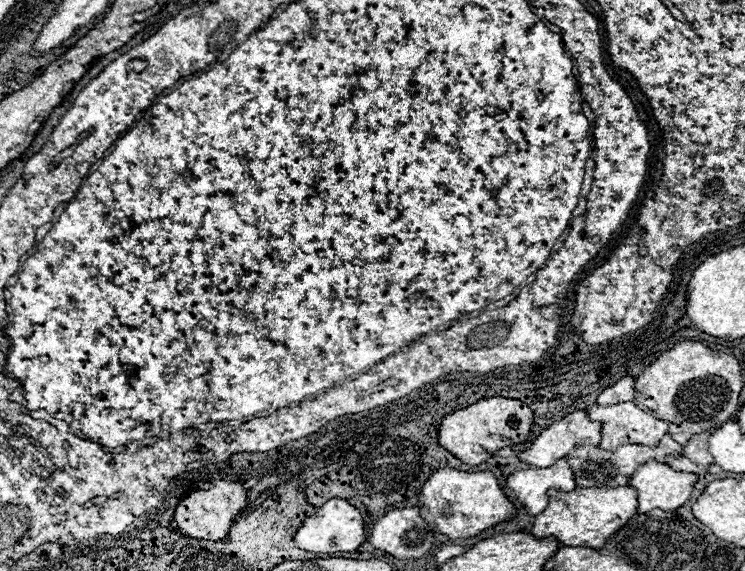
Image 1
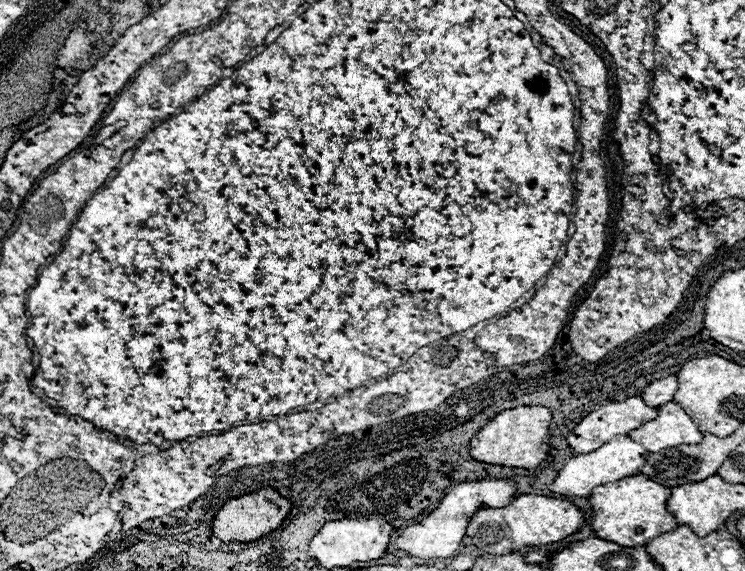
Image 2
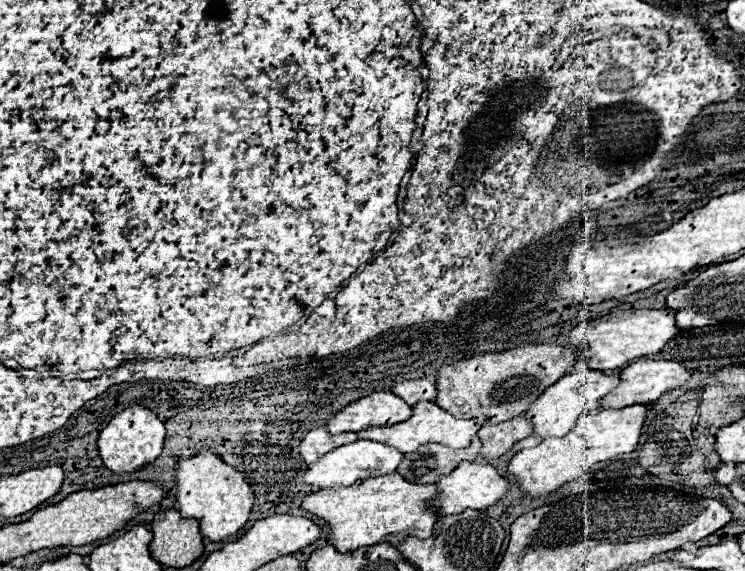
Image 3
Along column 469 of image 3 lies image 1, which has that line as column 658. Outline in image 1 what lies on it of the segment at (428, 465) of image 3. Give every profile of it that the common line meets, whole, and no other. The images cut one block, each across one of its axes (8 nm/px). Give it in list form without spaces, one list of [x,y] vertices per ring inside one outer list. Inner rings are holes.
[[[664,436],[660,446],[648,448],[648,446],[638,444],[628,444],[610,452],[610,450],[598,450],[598,446],[580,446],[578,450],[572,450],[566,460],[574,468],[576,484],[580,488],[614,488],[614,486],[628,486],[628,478],[634,474],[634,470],[650,460],[660,460],[666,462],[670,454],[682,454],[682,446],[676,444],[670,436]]]

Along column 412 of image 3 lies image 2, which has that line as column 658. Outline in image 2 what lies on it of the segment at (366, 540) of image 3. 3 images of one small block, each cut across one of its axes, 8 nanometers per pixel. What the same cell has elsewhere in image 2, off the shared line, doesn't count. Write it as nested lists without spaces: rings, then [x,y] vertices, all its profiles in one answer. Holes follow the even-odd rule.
[[[642,476],[622,478],[622,482],[610,482],[610,486],[598,486],[588,496],[590,502],[590,528],[602,540],[614,542],[618,546],[636,548],[664,532],[670,532],[678,526],[676,518],[666,512],[666,500],[670,488],[650,482]]]

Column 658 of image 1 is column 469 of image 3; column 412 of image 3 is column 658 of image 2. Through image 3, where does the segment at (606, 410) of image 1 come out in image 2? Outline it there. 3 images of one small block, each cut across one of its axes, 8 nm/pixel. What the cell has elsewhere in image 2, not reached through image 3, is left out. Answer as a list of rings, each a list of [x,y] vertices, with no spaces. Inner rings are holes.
[[[674,402],[658,406],[658,416],[650,422],[644,422],[628,436],[650,452],[680,444],[696,444],[702,440],[702,432],[698,432],[692,418]]]

